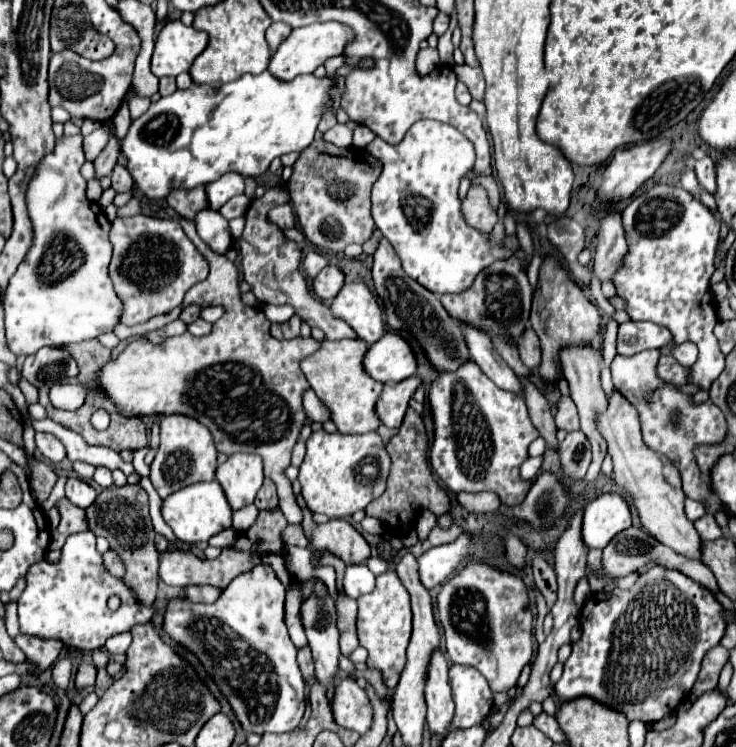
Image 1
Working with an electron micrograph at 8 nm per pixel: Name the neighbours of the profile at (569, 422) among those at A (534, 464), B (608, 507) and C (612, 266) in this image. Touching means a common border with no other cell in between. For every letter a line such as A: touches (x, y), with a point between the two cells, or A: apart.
A: apart
B: apart
C: apart

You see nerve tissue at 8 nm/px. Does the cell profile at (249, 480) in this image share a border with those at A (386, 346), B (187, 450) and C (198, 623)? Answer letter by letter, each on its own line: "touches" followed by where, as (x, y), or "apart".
A: apart
B: touches (215, 471)
C: apart

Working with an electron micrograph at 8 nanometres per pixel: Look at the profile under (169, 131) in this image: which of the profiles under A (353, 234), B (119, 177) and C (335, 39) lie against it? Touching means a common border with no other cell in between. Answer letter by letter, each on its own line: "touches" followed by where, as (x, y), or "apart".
A: touches (306, 146)
B: touches (131, 176)
C: touches (286, 80)

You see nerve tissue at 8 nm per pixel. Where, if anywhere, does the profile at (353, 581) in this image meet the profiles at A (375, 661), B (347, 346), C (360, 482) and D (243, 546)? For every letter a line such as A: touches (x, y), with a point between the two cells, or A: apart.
A: touches (368, 592)
B: apart
C: apart
D: apart

